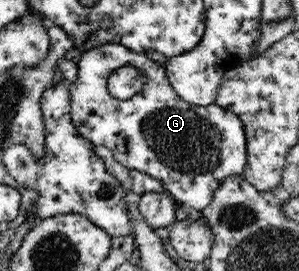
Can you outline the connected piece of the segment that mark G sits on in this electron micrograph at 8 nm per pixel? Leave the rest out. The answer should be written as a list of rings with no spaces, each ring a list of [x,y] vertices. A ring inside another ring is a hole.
[[[109,41],[105,44],[93,45],[81,54],[81,60],[76,63],[78,66],[76,79],[67,83],[67,91],[71,94],[72,123],[83,138],[87,138],[94,145],[107,147],[121,165],[159,180],[175,202],[186,203],[199,211],[210,205],[215,190],[225,179],[241,175],[245,171],[247,165],[246,125],[236,113],[219,107],[217,103],[195,106],[181,99],[170,84],[164,66],[153,62],[146,54],[130,51],[120,43]],[[125,66],[135,66],[135,69],[139,69],[146,77],[143,89],[133,95],[133,103],[120,101],[108,90],[110,75]]]

